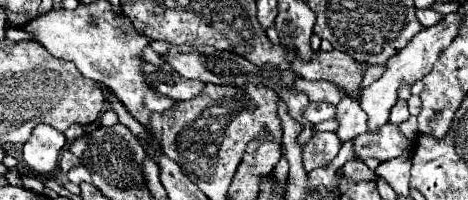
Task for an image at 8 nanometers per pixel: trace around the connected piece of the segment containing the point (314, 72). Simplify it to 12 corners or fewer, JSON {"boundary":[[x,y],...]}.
{"boundary":[[293,50],[293,70],[325,80],[359,100],[363,64],[339,50],[313,52],[303,62]]}

